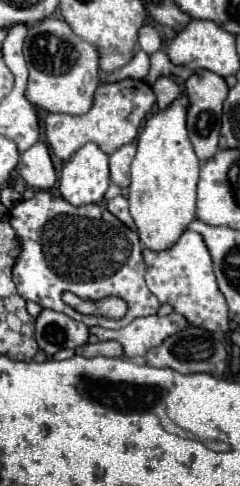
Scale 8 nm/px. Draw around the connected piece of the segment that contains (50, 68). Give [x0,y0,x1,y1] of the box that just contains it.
[24,19,98,115]

